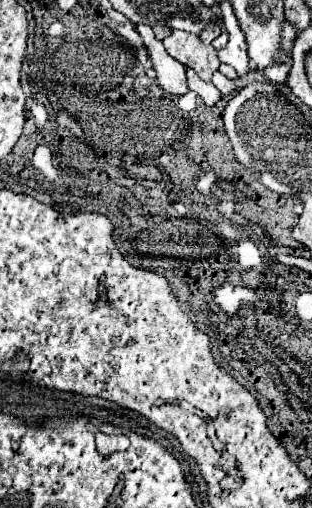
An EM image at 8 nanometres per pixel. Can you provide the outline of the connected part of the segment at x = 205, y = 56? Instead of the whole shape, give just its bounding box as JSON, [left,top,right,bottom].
[164,29,220,81]

